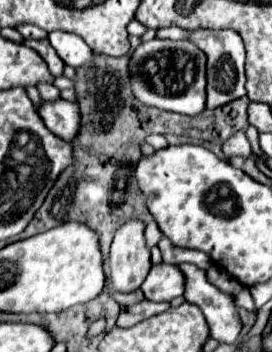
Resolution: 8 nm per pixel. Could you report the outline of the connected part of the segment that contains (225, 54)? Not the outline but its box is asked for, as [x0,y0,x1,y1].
[157,26,247,106]

